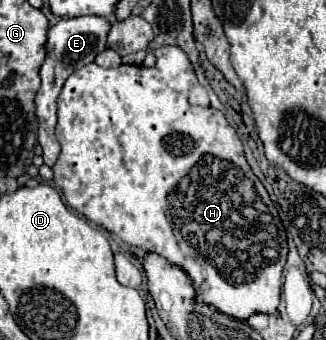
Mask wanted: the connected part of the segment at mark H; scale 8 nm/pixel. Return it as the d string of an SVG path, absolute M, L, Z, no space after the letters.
M171 45L157 49L157 61L153 67L121 65L115 69L105 69L105 67L99 67L97 63L89 63L87 67L75 71L65 81L61 95L57 99L59 121L57 121L55 135L61 143L61 155L59 155L57 163L53 165L53 173L55 173L53 181L63 191L69 207L73 207L77 213L81 213L89 221L101 225L103 229L115 233L125 243L143 247L145 251L159 253L161 257L169 259L177 267L181 267L193 279L195 293L197 293L195 299L199 303L213 305L217 311L221 311L233 319L239 319L239 321L245 321L255 313L271 315L277 311L277 305L279 305L279 289L281 289L281 281L283 281L283 267L287 261L285 227L281 225L277 209L271 203L263 183L255 177L255 173L247 165L245 155L243 155L243 145L241 145L235 129L227 123L225 115L217 109L211 109L211 107L197 107L195 109L193 105L189 105L187 91L195 81L197 81L197 77L191 69L191 63L187 61L187 55L179 47L171 47Z

